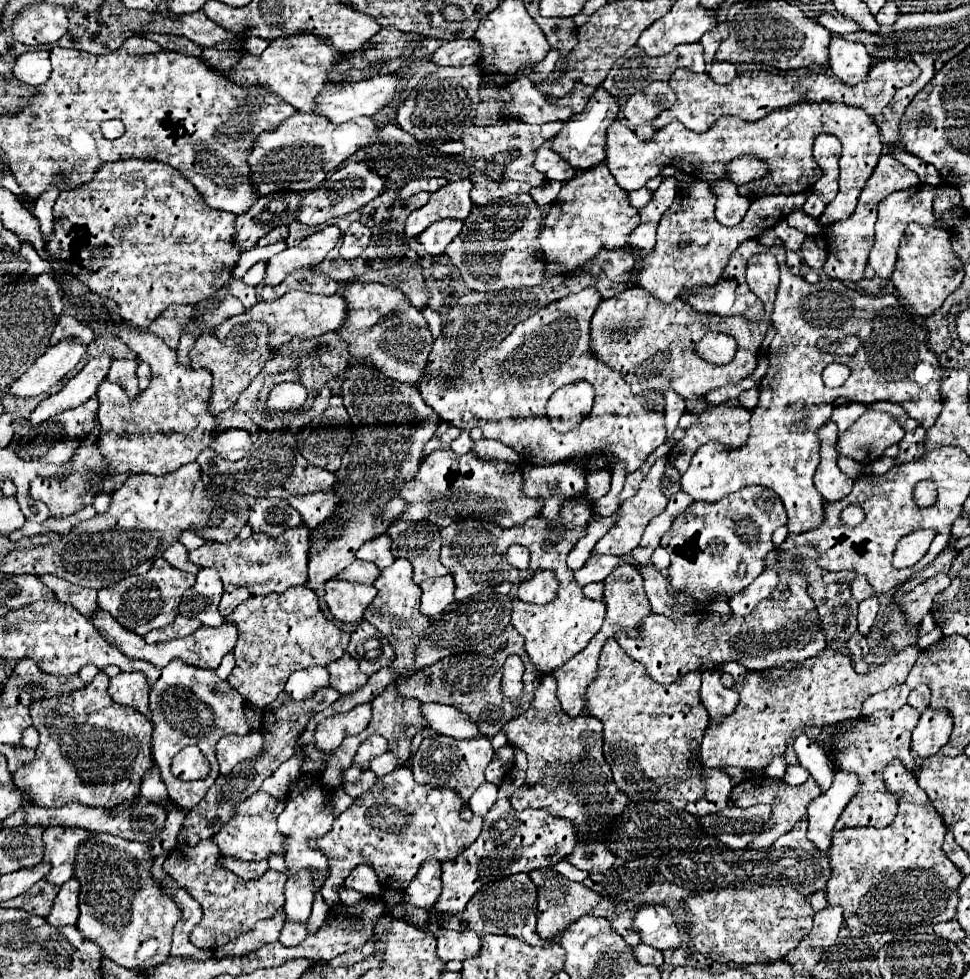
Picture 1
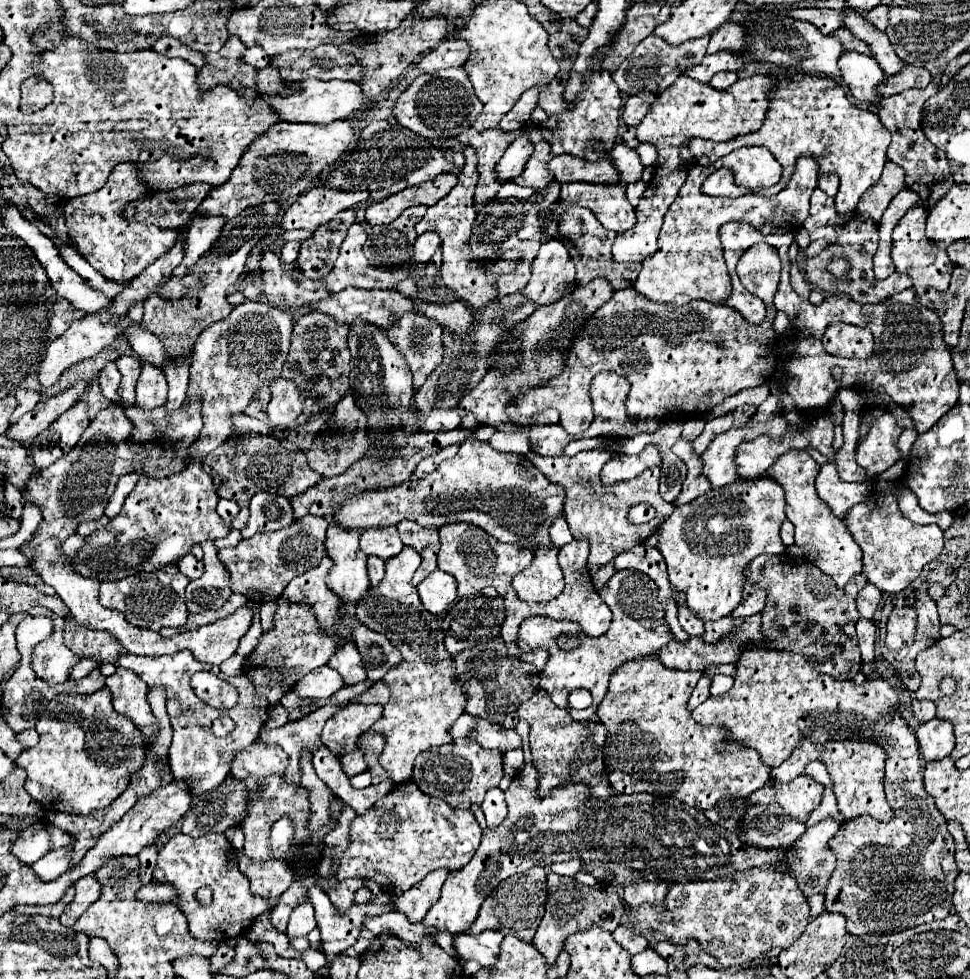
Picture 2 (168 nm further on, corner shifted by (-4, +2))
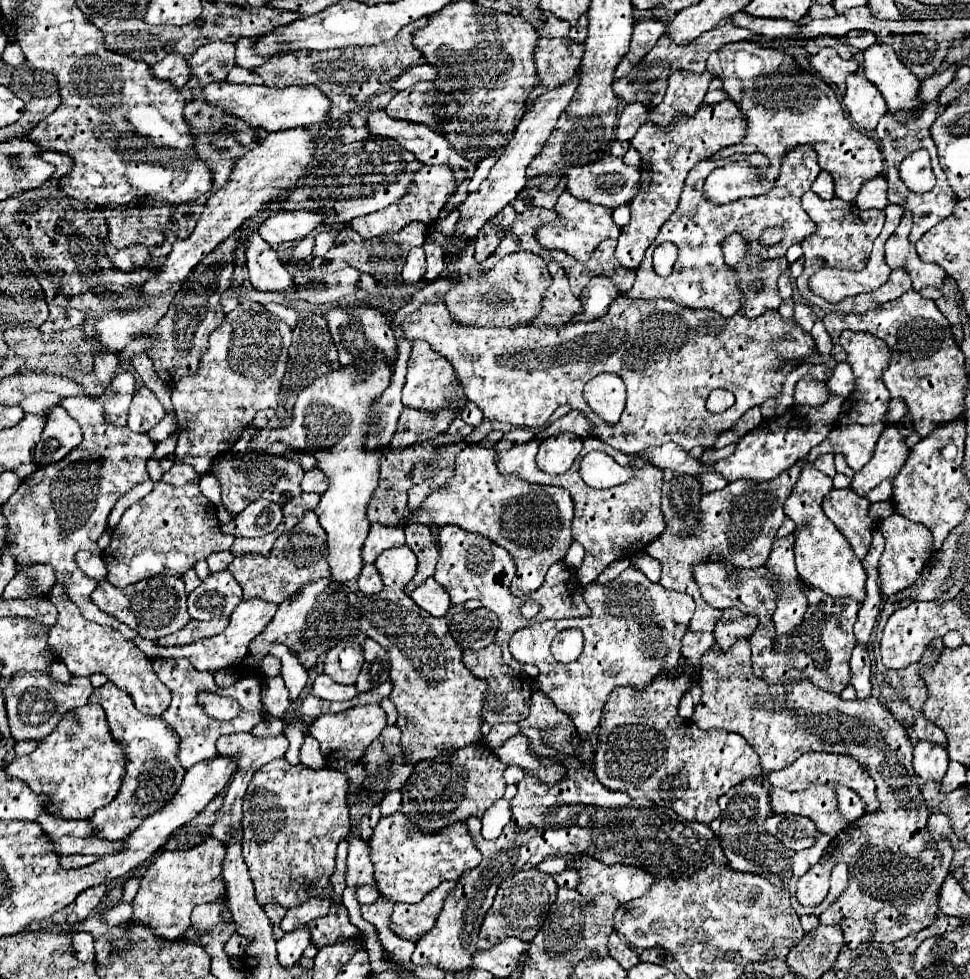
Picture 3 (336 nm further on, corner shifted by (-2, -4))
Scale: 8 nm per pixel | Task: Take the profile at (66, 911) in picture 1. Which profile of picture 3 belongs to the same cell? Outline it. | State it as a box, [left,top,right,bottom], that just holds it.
[68,885,106,925]

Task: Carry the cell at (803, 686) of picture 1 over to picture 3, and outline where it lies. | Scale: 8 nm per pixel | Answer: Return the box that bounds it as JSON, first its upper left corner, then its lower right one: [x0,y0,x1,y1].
[692,637,954,949]

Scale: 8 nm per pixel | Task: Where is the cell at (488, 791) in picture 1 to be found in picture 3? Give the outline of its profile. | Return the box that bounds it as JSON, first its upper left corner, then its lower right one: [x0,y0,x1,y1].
[482,799,512,839]

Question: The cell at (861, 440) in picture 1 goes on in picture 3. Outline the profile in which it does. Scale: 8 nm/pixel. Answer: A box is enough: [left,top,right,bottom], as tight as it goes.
[852,425,910,495]

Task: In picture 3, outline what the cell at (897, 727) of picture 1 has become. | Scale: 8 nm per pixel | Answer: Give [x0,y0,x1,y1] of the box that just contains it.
[768,753,878,813]

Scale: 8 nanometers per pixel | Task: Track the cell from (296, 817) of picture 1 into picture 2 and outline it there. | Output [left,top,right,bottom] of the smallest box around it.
[286,901,316,941]

